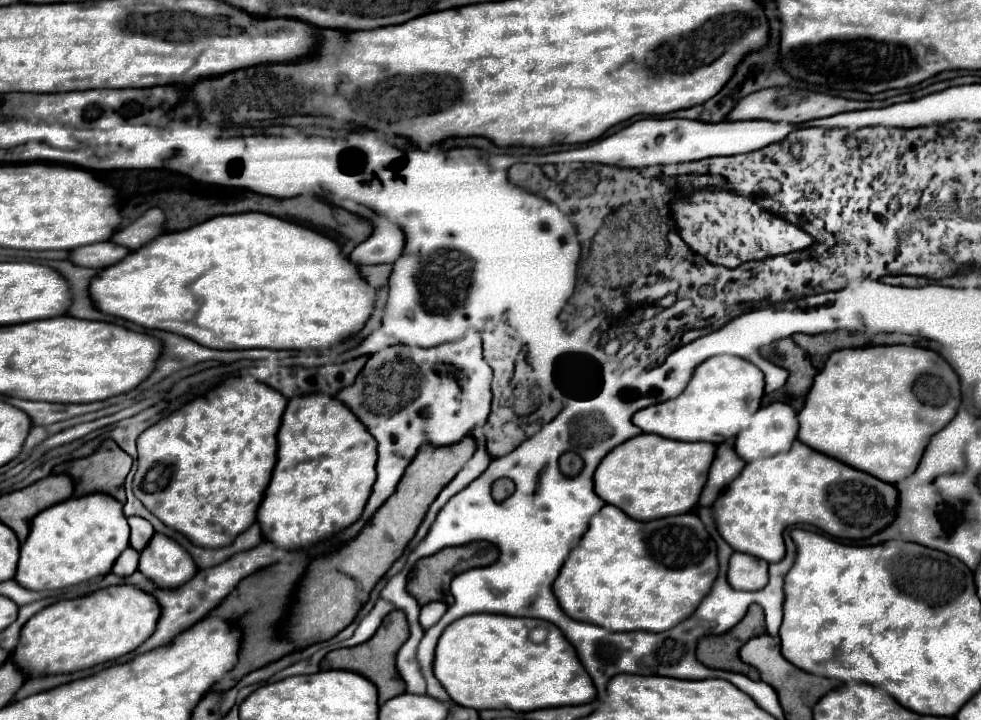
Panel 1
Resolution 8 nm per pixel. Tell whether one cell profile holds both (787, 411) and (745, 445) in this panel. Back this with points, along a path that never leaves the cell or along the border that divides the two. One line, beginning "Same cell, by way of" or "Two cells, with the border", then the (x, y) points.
Same cell, by way of (783, 435)

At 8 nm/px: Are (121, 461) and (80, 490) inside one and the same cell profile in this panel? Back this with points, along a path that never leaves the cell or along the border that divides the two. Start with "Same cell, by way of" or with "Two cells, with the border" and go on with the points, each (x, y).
Same cell, by way of (102, 480)

